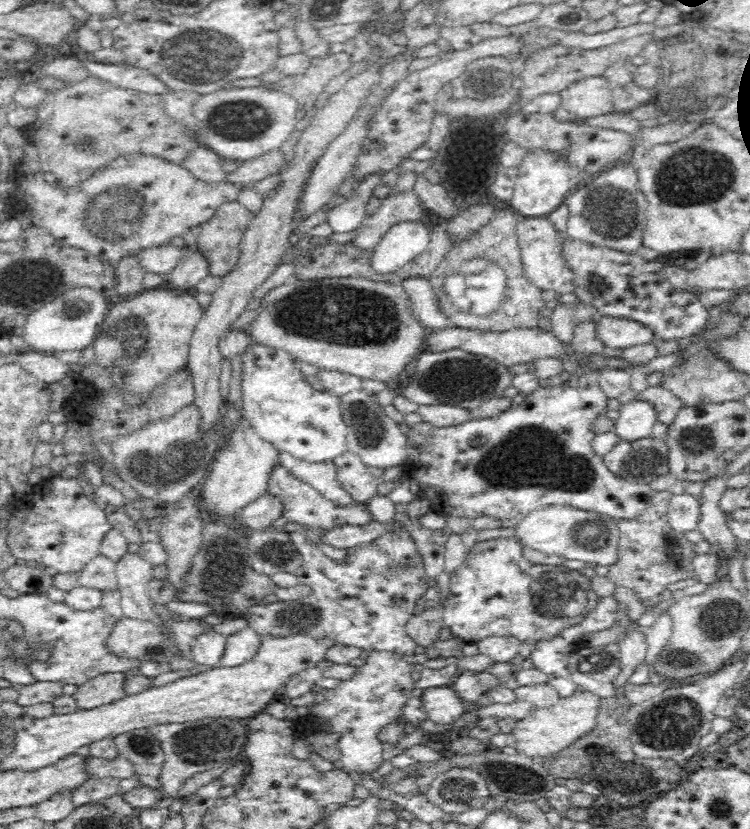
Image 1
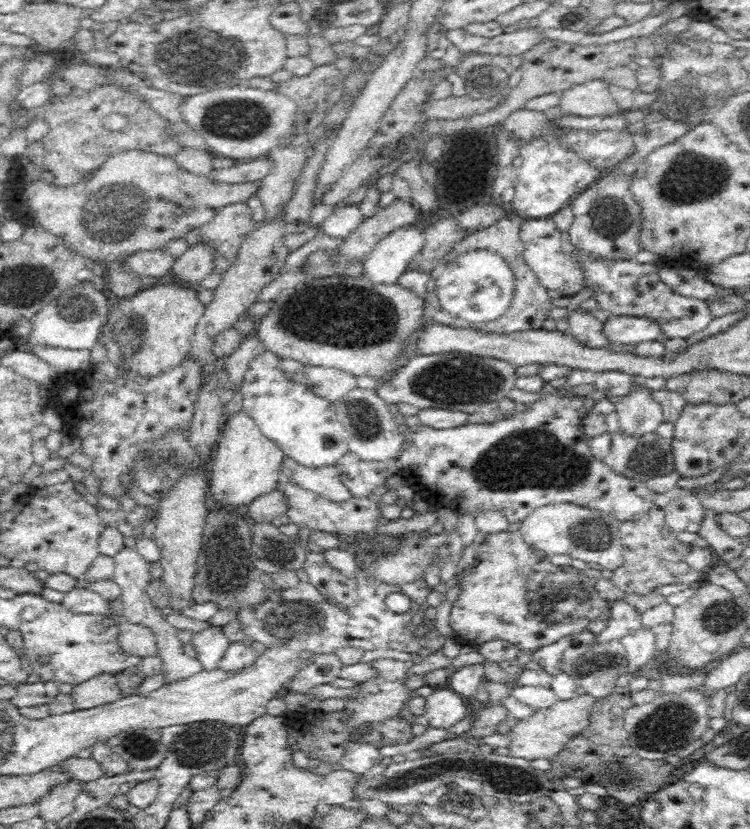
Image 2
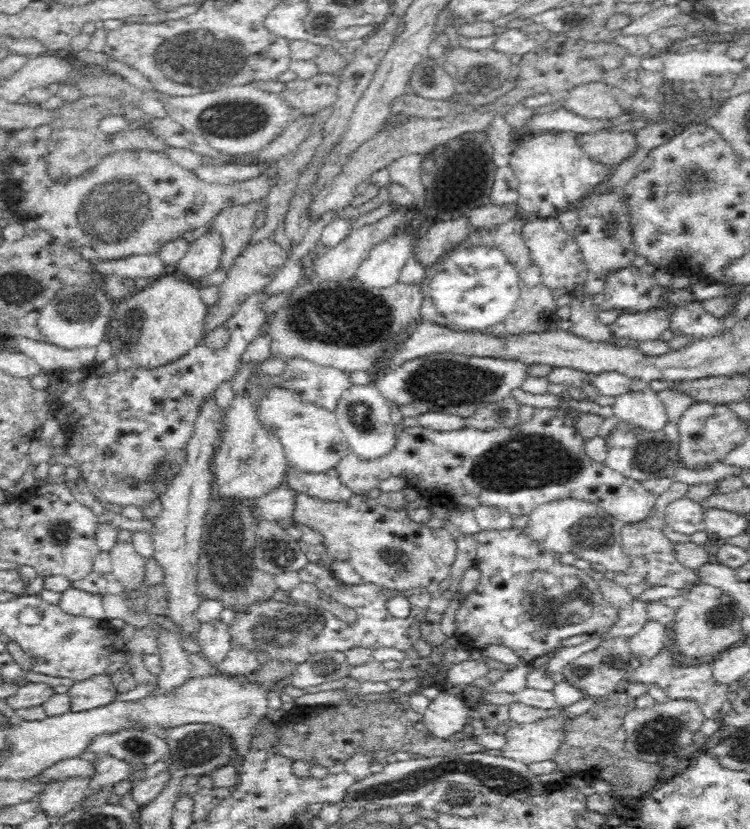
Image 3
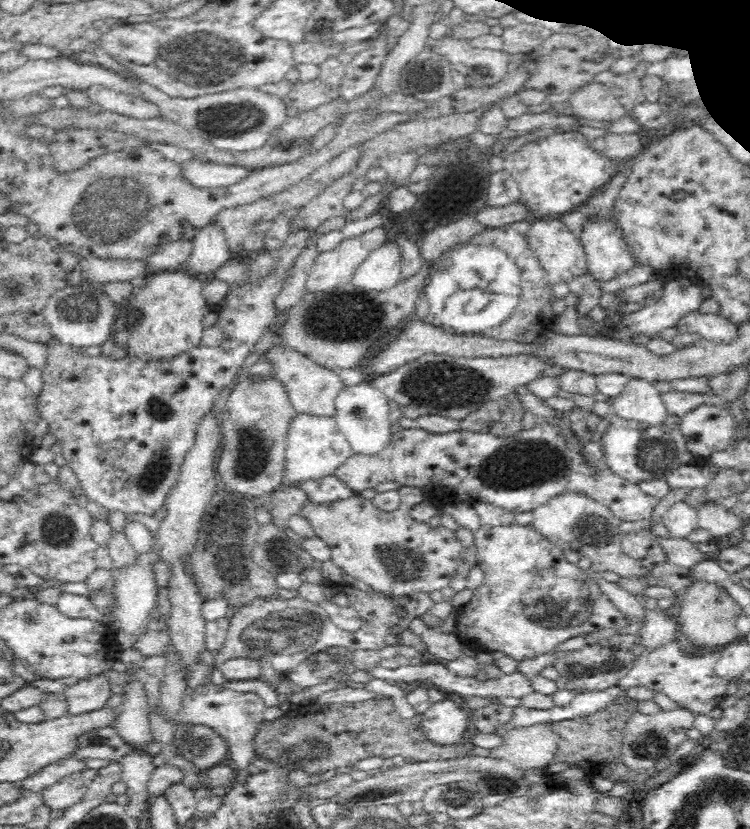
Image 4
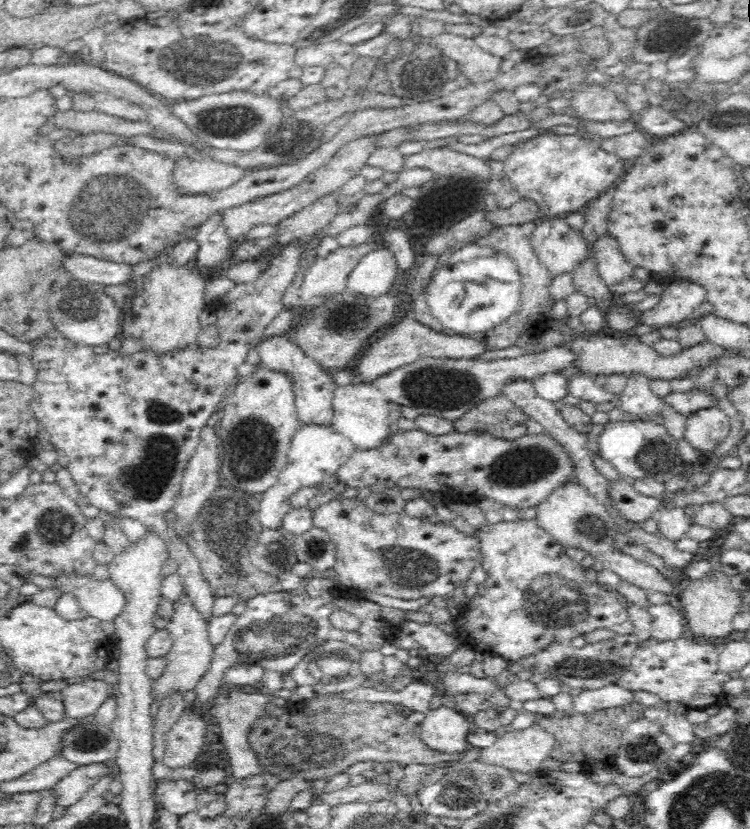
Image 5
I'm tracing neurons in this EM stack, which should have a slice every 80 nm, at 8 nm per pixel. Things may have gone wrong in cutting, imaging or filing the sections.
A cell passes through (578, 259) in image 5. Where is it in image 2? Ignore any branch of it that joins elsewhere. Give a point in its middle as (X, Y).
(550, 253)

